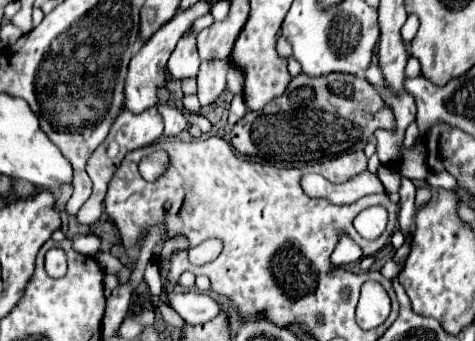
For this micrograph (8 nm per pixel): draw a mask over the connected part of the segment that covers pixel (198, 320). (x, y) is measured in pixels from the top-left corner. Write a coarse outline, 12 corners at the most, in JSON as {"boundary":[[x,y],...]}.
{"boundary":[[196,290],[168,292],[168,302],[188,324],[218,316],[214,298]]}

